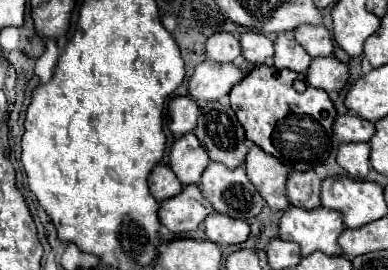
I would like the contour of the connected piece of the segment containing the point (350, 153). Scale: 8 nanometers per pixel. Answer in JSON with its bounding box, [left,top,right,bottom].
[336,144,370,178]

